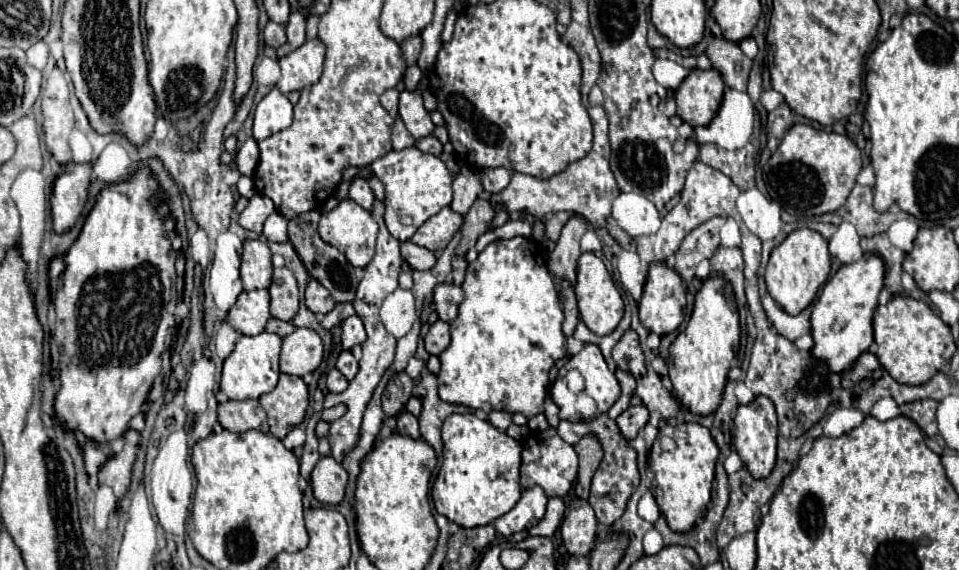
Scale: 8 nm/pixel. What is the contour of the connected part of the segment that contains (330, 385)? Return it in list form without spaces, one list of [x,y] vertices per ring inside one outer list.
[[[331,370],[327,376],[327,390],[329,392],[343,392],[349,386],[349,382],[343,378],[339,370]]]

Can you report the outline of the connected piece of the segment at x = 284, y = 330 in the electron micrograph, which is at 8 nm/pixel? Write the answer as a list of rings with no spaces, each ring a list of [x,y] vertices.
[[[271,318],[271,320],[267,322],[265,330],[267,330],[267,332],[275,332],[275,334],[279,334],[281,338],[285,338],[285,336],[289,336],[289,334],[295,330],[295,326],[293,326],[291,322],[283,322],[283,320]]]

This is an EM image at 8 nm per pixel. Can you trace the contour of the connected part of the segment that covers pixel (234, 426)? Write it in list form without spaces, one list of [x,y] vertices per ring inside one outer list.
[[[225,400],[217,408],[219,424],[229,432],[247,432],[247,430],[261,430],[269,432],[265,410],[257,400]]]

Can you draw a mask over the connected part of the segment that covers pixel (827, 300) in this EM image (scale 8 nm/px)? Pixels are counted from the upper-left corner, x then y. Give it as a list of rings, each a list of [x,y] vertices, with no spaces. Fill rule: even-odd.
[[[863,254],[861,260],[853,264],[843,264],[823,286],[811,312],[811,332],[813,332],[813,354],[825,358],[833,370],[849,370],[853,362],[871,346],[873,342],[873,312],[877,308],[877,298],[883,288],[883,260],[877,254]]]

